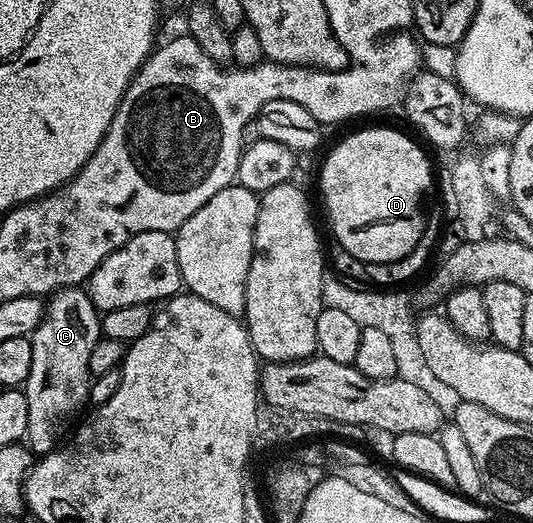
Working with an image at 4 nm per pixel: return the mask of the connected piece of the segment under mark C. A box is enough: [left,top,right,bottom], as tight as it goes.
[23,288,102,456]

